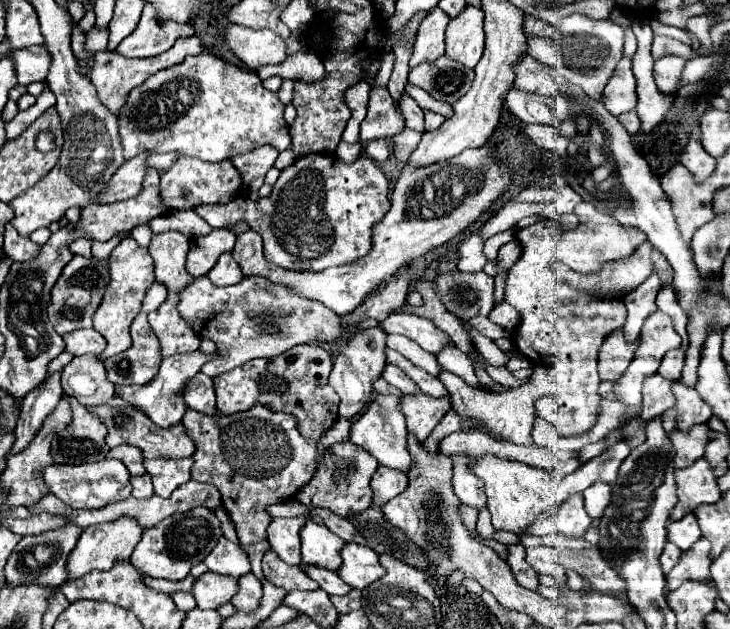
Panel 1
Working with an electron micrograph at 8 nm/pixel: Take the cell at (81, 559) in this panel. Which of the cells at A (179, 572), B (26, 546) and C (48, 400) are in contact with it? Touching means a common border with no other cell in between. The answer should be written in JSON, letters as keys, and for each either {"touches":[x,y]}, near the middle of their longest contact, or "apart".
{"A":{"touches":[136,544]},"B":{"touches":[68,555]},"C":"apart"}

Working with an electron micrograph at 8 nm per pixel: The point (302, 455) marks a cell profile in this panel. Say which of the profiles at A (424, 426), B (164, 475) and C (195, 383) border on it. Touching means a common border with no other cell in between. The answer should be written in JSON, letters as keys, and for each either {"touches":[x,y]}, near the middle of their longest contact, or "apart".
{"A":"apart","B":{"touches":[191,467]},"C":{"touches":[201,412]}}

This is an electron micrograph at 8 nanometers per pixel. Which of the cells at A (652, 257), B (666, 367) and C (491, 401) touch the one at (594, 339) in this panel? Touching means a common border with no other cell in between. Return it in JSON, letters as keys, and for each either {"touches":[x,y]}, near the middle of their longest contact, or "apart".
{"A":{"touches":[570,286]},"B":"apart","C":{"touches":[544,394]}}

